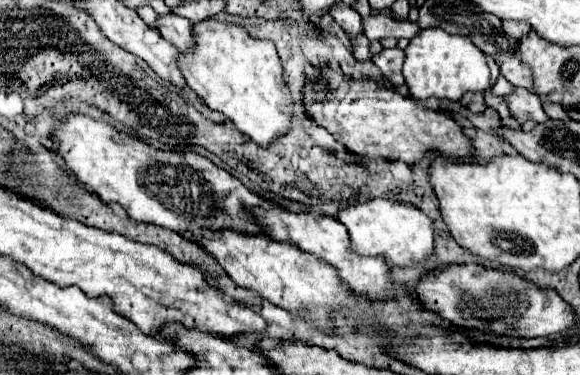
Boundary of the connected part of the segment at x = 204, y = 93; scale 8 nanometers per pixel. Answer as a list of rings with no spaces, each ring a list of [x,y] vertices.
[[[206,19],[196,23],[196,47],[180,57],[186,83],[204,103],[224,113],[234,127],[256,145],[270,147],[290,131],[294,101],[284,81],[284,67],[272,41],[252,39],[244,27],[228,21]]]

